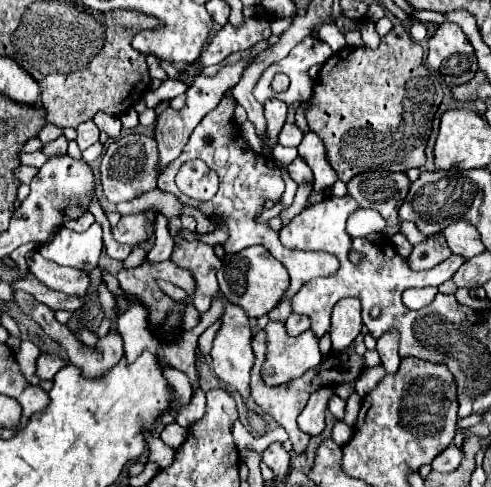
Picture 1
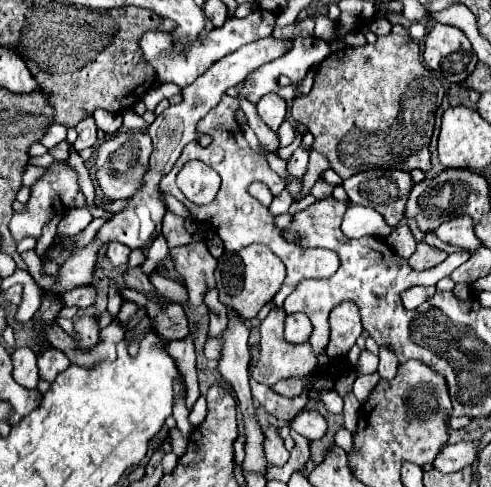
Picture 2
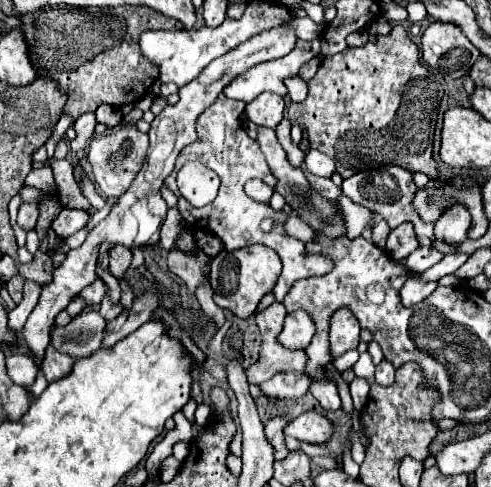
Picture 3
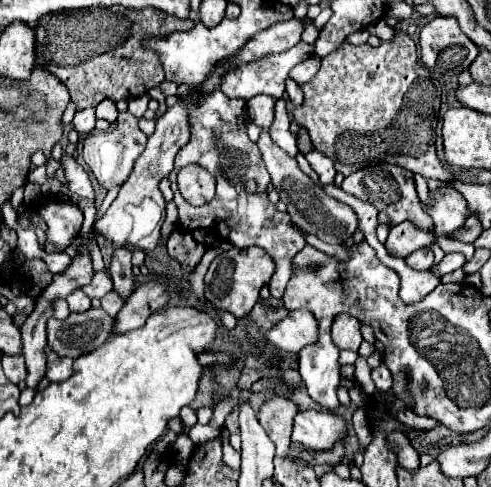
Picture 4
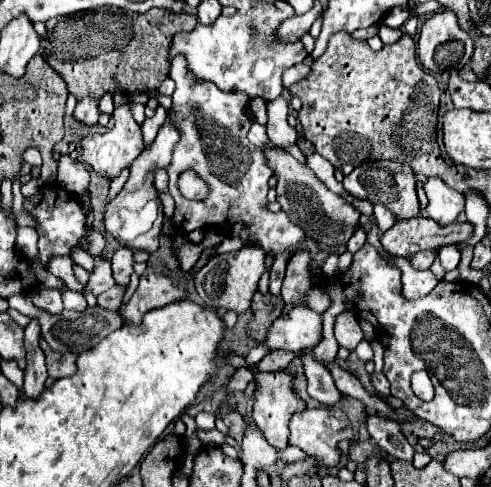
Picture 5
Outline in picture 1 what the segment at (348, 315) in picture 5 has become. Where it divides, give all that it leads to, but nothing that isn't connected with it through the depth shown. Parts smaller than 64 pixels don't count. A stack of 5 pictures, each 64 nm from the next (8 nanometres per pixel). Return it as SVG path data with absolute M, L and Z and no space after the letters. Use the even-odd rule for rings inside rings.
M344 298L336 304L331 314L331 350L342 352L346 350L354 338L360 334L362 328L362 308L360 300L356 298Z

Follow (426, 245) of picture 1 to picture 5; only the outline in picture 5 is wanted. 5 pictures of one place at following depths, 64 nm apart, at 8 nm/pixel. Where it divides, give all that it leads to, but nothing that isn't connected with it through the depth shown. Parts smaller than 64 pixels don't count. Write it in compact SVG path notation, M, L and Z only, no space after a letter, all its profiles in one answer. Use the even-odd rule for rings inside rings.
M430 250L416 252L416 254L410 258L410 264L412 264L416 270L426 270L426 268L430 268L432 262L434 262L434 252L430 252Z

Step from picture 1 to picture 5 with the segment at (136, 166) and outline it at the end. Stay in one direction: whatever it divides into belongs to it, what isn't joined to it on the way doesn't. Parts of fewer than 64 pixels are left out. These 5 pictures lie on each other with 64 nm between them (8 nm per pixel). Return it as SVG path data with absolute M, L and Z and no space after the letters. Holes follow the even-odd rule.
M128 106L116 108L112 118L114 118L114 128L112 130L108 130L105 134L92 134L82 138L82 160L86 164L90 164L98 176L108 178L108 180L114 180L116 176L120 176L120 172L124 168L128 168L132 164L132 160L144 150L142 130L136 124L136 120L132 118Z

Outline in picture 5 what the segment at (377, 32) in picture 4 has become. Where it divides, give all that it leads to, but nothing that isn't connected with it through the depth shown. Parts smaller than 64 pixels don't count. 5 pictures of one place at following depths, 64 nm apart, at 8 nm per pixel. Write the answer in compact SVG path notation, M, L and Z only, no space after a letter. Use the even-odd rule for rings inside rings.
M380 24L380 26L378 26L378 36L380 36L380 40L382 40L384 44L390 44L390 42L396 42L396 40L402 36L402 30L398 30L398 28L388 28L388 26Z

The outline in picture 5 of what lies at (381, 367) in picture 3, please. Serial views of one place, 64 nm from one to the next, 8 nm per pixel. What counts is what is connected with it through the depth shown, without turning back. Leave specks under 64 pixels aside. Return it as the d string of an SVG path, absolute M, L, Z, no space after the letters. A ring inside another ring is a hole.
M380 370L380 372L372 372L372 374L370 374L370 378L372 378L372 386L374 386L374 390L376 390L376 392L380 392L380 394L390 394L388 378L384 376L384 372L382 372L382 370Z

